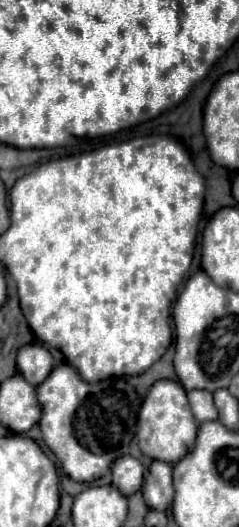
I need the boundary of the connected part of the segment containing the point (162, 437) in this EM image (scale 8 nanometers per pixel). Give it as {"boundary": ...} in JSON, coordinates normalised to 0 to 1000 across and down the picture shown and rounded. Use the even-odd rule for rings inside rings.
{"boundary":[[[711,719],[653,723],[628,734],[628,742],[586,772],[586,784],[577,784],[569,829],[577,829],[586,856],[636,871],[736,879],[803,848],[803,837],[820,833],[820,814],[828,814],[828,806],[803,791],[803,780],[787,776],[787,757],[778,757],[770,734],[745,723],[711,723]]]}

